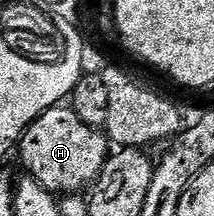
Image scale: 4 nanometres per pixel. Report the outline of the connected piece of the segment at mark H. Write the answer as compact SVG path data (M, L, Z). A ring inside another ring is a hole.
M69 106L47 110L21 136L19 153L29 167L28 175L38 180L54 194L81 194L96 181L105 161L111 155L111 144L106 133L92 128L79 118Z

